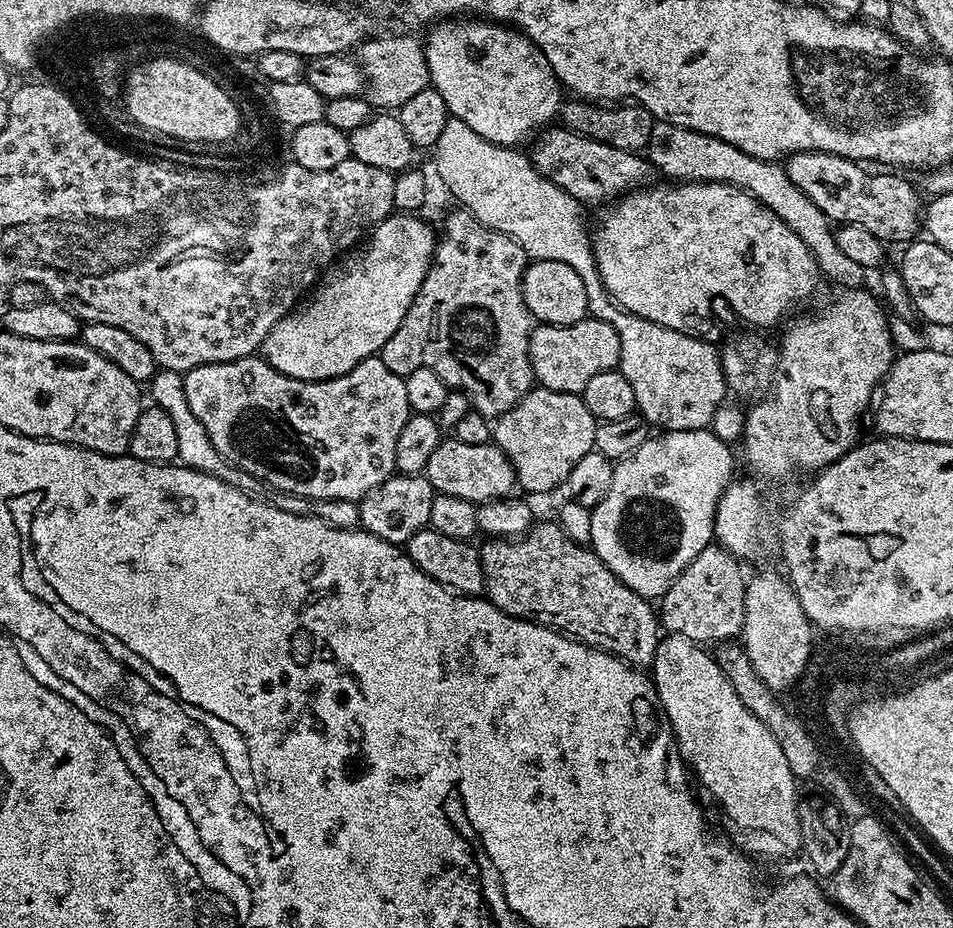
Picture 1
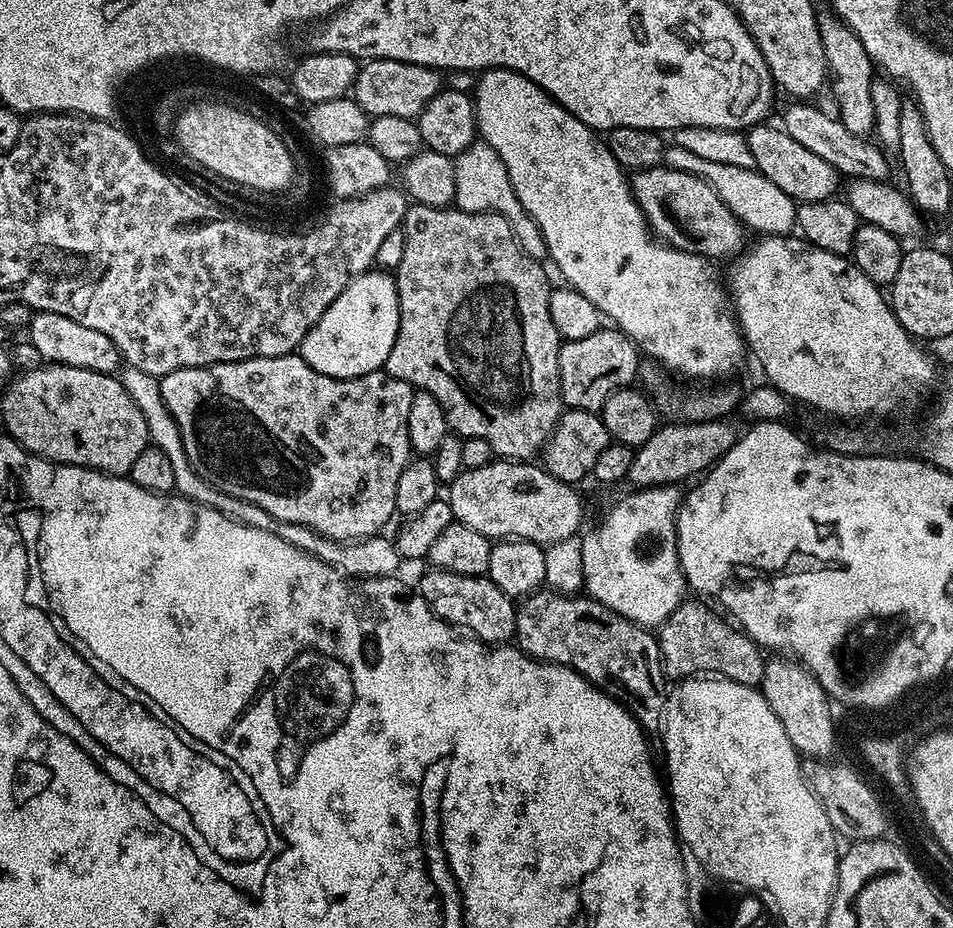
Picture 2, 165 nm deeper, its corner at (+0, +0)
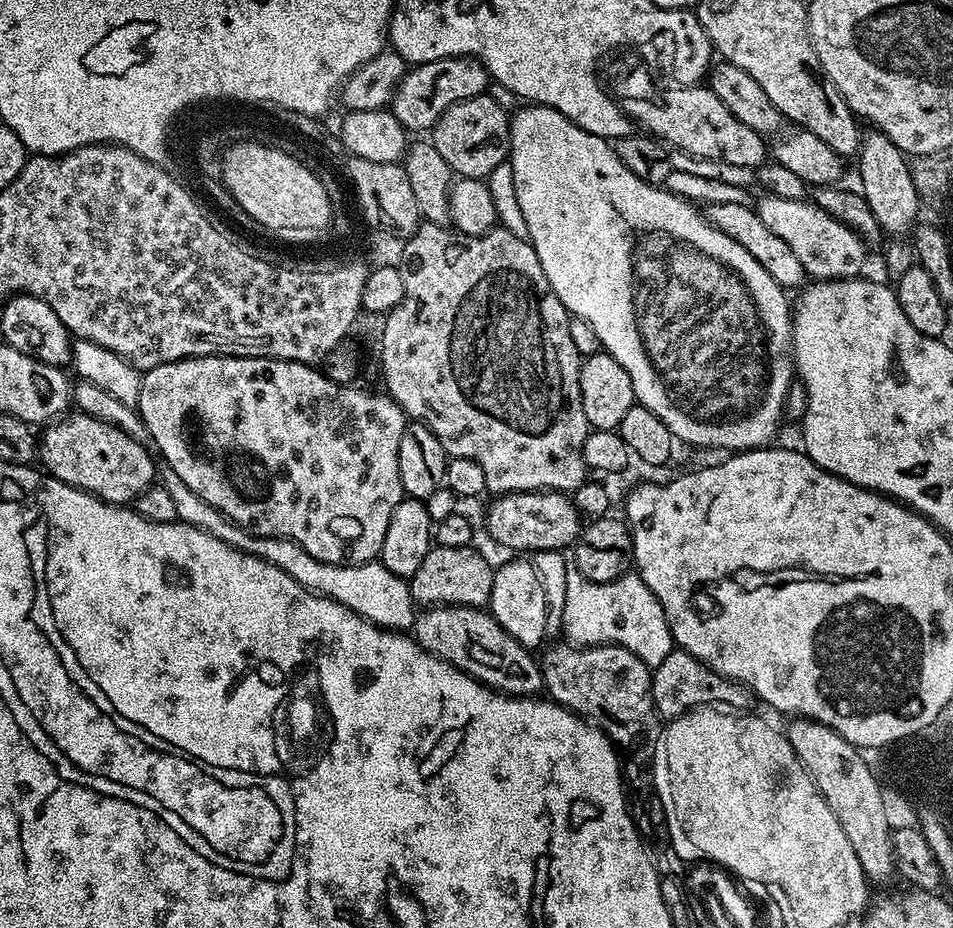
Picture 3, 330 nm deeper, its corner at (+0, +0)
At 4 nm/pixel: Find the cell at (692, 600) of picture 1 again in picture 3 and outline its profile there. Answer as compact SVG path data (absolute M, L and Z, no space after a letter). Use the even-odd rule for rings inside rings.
M673 650L662 658L662 662L652 674L652 701L656 715L667 722L701 706L715 706L721 710L731 710L737 714L748 714L757 707L758 701L745 684L737 680L725 680L716 673L715 668L706 665L690 655L689 652Z

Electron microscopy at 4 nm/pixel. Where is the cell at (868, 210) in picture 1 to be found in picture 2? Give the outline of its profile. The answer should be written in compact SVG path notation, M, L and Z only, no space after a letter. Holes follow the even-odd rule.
M761 122L753 124L747 129L746 139L750 146L750 154L754 154L756 171L762 173L774 186L786 190L786 194L797 202L805 200L830 200L837 195L836 187L842 184L842 177L839 172L830 166L830 162L818 158L818 154L806 150L790 134L786 134L783 128L772 122Z

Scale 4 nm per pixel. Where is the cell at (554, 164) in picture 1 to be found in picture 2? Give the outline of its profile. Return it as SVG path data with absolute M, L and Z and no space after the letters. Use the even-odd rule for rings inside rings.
M667 166L631 173L632 197L640 203L642 214L657 240L683 252L696 252L713 262L735 258L746 247L746 229L740 219L714 194L702 178Z

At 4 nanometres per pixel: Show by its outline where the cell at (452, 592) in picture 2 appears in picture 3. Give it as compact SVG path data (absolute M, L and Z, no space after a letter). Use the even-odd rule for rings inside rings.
M457 604L428 606L417 615L410 629L416 643L431 656L445 660L473 676L479 684L504 692L508 696L536 696L545 691L544 673L529 649L523 648L484 608L467 608Z

